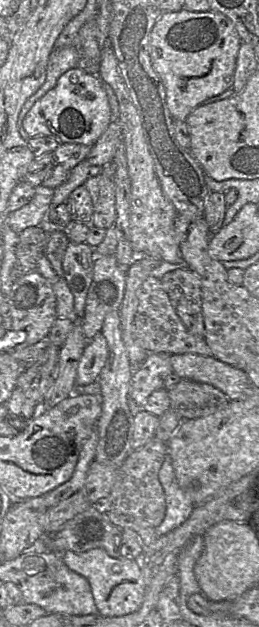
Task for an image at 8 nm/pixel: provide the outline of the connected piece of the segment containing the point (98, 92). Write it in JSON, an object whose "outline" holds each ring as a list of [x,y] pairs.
{"outline":[[[72,68],[62,74],[54,88],[37,100],[22,121],[30,137],[54,137],[61,144],[93,146],[105,132],[112,115],[102,80],[98,75]]]}

